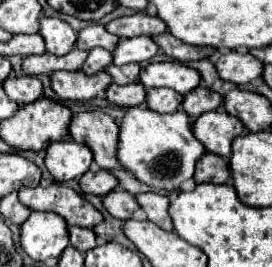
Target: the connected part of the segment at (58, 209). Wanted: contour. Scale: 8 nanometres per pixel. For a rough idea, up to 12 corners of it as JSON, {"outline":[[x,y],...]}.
{"outline":[[63,184],[21,188],[31,210],[49,210],[69,226],[103,220],[91,202]]}

